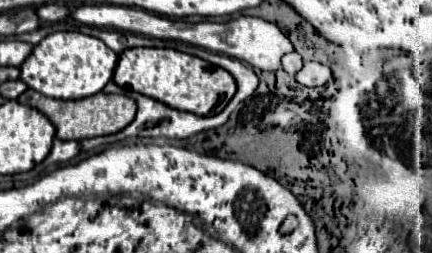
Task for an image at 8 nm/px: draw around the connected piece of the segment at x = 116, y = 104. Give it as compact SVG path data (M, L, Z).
M27 90L17 100L35 110L41 110L53 122L59 140L85 140L85 138L95 138L95 136L117 134L119 130L129 126L137 114L135 100L131 100L129 96L105 94L105 92L87 96L81 100L51 100L35 90Z

